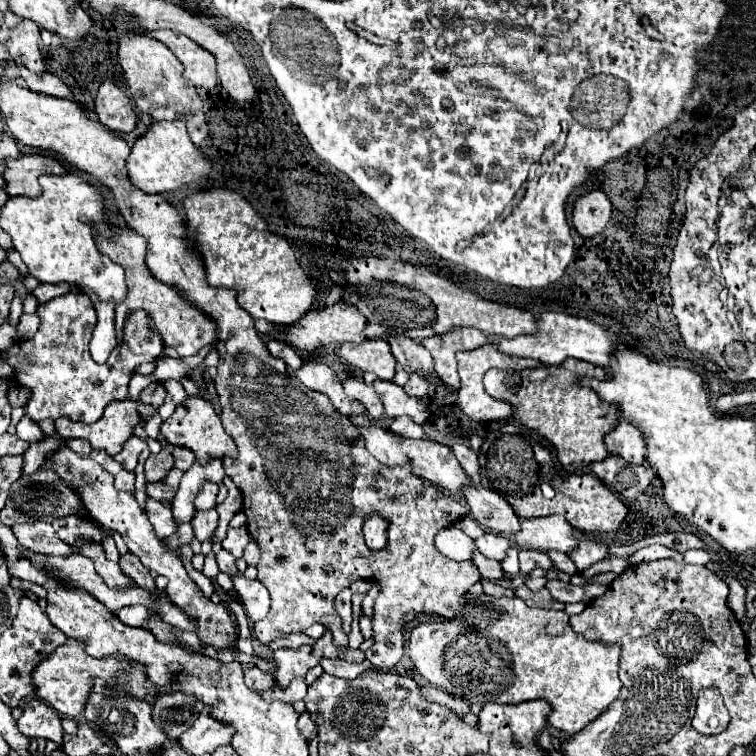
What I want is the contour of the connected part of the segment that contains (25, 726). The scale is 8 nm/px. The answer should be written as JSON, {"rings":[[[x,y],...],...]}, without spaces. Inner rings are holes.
{"rings":[[[31,700],[23,708],[23,716],[17,720],[17,726],[27,738],[45,738],[55,744],[63,744],[61,716],[41,700]]]}

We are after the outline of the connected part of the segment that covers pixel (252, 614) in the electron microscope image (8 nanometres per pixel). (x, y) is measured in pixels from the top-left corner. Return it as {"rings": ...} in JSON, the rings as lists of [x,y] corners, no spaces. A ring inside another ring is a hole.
{"rings":[[[243,574],[233,578],[233,588],[239,592],[243,600],[243,608],[251,622],[259,622],[269,612],[269,592],[257,580],[249,580]]]}

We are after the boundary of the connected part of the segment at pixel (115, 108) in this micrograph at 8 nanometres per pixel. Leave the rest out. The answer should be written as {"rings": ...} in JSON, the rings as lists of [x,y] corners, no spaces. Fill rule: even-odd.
{"rings":[[[105,80],[95,96],[97,120],[113,132],[131,132],[137,126],[137,112],[131,100],[111,82]]]}

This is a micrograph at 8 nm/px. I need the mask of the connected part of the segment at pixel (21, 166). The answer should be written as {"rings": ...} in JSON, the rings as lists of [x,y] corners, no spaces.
{"rings":[[[41,154],[9,158],[5,160],[5,172],[3,172],[5,190],[9,196],[37,198],[41,196],[41,186],[37,178],[41,174],[63,174],[63,172],[65,172],[65,166]]]}

